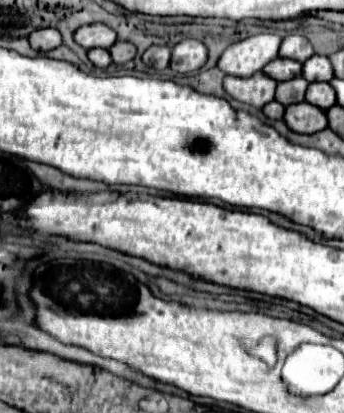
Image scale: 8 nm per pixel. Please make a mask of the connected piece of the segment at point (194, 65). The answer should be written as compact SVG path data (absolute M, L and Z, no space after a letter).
M181 40L173 48L171 56L171 70L187 74L187 72L197 72L205 62L207 62L209 50L203 42L199 40Z

